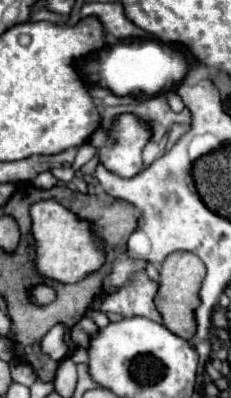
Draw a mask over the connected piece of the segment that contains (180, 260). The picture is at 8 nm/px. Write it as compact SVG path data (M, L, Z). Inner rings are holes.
M176 251L176 253L168 255L166 261L162 263L160 289L158 289L158 295L156 295L156 305L158 305L158 311L162 313L164 325L182 339L190 339L196 331L196 319L194 319L196 307L198 307L196 295L202 287L204 275L206 275L204 263L200 261L200 257L196 259L196 255L192 255L188 251ZM196 265L198 265L198 271L196 271Z

